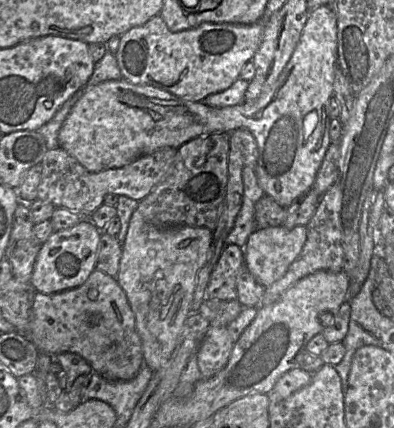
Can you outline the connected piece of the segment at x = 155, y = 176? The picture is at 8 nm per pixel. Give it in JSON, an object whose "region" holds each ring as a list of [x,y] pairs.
{"region":[[[163,147],[137,158],[124,167],[95,173],[85,169],[62,148],[47,150],[41,162],[42,175],[37,199],[53,204],[56,209],[65,208],[88,217],[103,204],[107,194],[127,196],[141,201],[164,179],[177,152],[176,148]]]}

